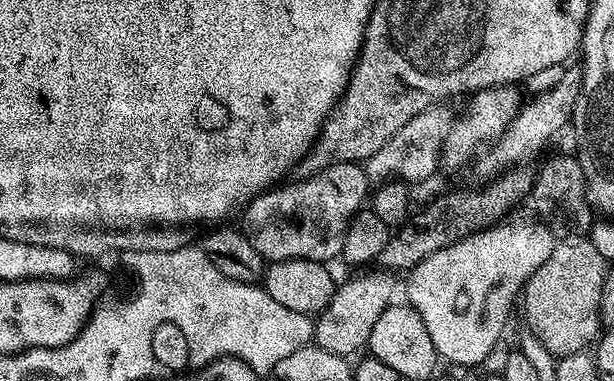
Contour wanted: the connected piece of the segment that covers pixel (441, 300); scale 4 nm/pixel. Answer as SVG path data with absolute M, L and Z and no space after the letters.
M515 209L491 227L437 250L413 267L407 275L406 300L423 319L438 356L459 365L482 364L495 340L504 334L503 329L511 311L510 304L516 302L530 274L547 261L555 243L554 235L538 222L535 215Z

